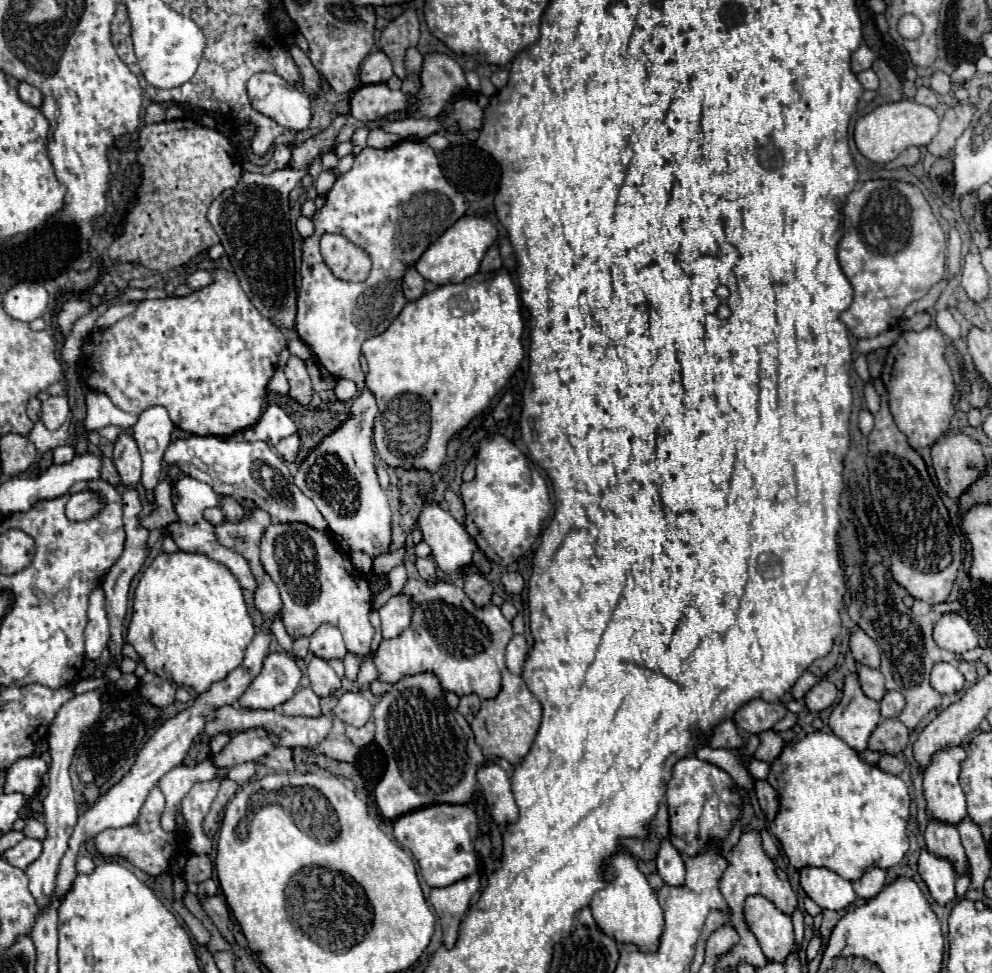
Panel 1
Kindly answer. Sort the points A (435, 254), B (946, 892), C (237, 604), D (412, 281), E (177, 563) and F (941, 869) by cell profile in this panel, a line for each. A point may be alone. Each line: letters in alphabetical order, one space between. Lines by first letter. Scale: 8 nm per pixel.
A
B F
C E
D

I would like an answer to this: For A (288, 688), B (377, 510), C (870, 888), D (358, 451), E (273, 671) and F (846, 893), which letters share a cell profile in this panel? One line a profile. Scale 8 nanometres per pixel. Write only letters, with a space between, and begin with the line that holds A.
A E
B D
C
F

